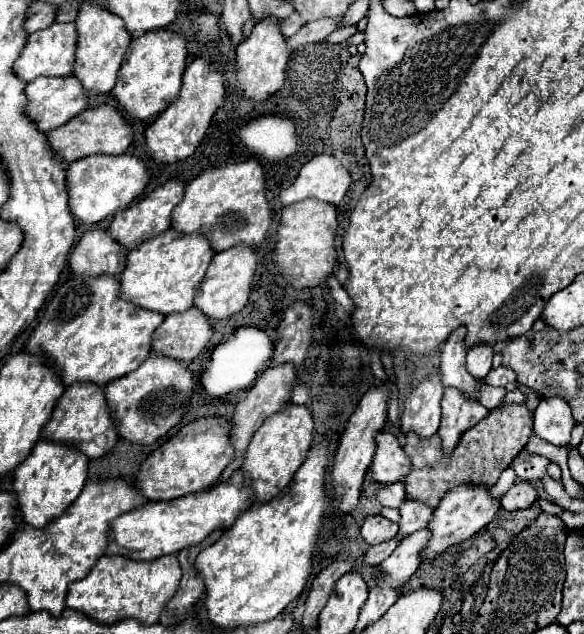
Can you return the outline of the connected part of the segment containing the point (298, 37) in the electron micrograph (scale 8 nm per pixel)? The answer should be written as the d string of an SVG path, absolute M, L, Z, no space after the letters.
M342 16L338 18L320 18L314 22L308 22L306 26L302 26L292 38L288 38L288 46L290 48L298 48L300 44L312 44L312 42L320 42L324 40L332 30L342 26Z

